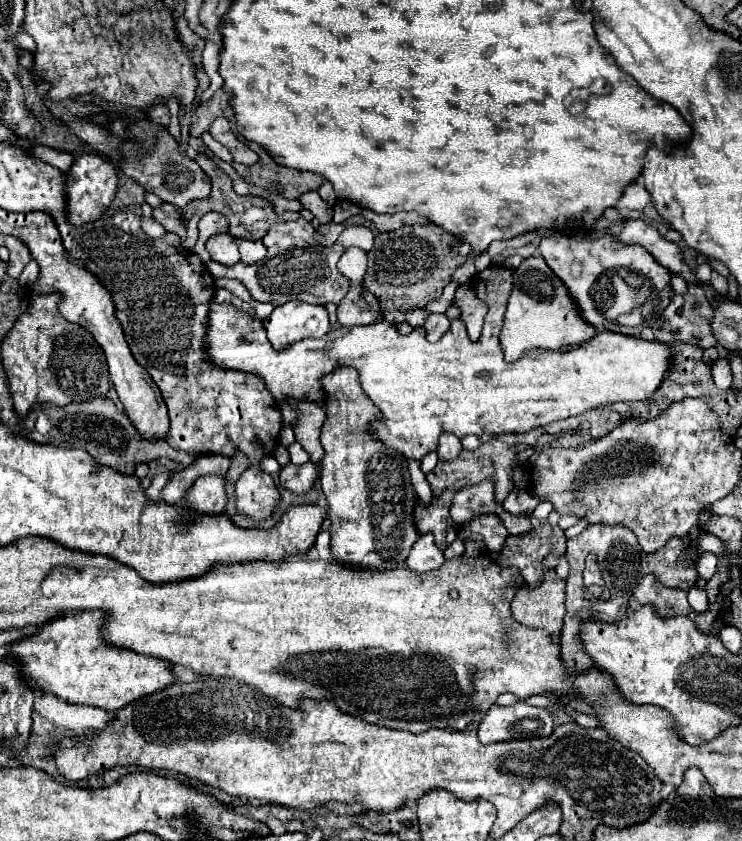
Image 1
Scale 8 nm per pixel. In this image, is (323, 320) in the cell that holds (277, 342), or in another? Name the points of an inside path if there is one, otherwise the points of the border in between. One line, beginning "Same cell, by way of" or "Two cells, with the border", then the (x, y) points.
Same cell, by way of (275, 336), (314, 310)

